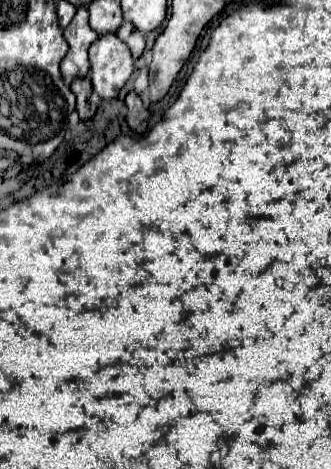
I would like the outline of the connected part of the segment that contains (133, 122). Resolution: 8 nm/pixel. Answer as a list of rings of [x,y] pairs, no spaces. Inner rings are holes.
[[[130,91],[130,93],[126,95],[126,107],[128,107],[128,113],[126,113],[126,123],[128,123],[128,127],[130,127],[134,133],[144,133],[144,131],[146,131],[146,125],[148,125],[150,113],[148,113],[148,109],[142,107],[140,97],[138,97],[134,91]]]

